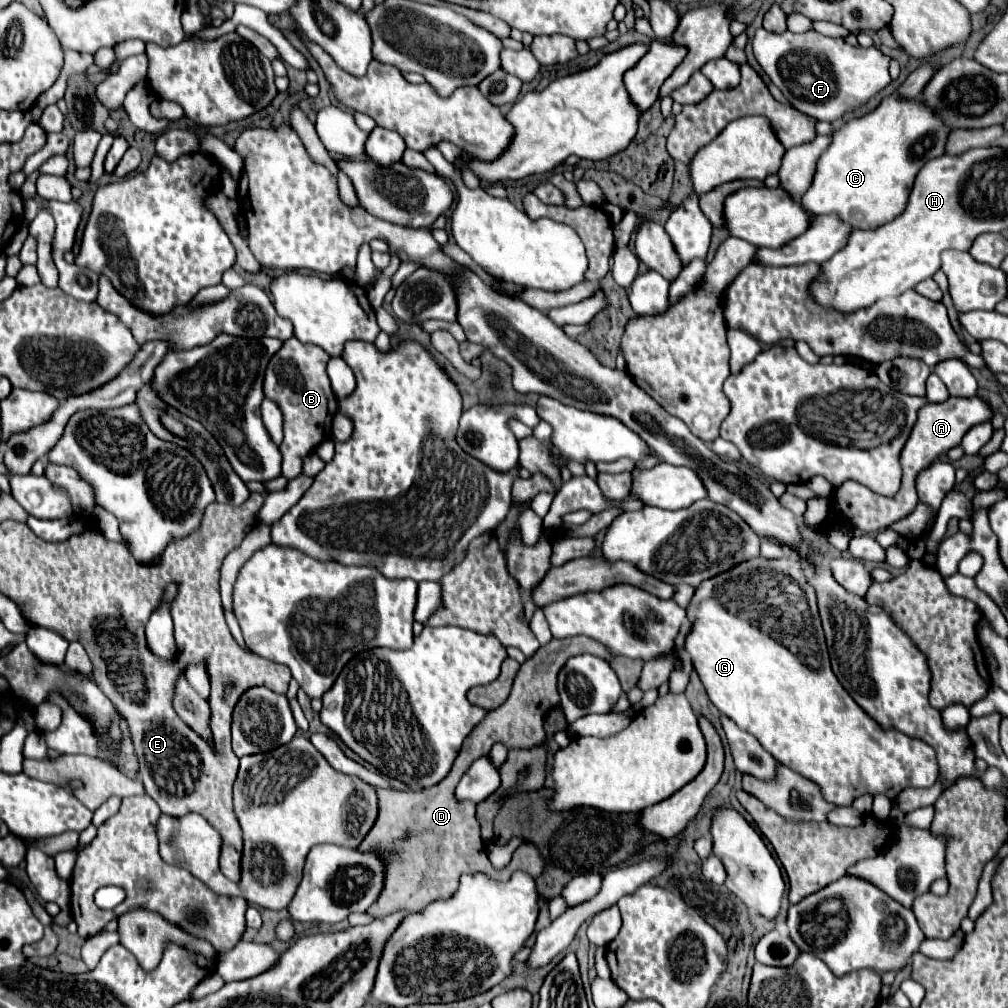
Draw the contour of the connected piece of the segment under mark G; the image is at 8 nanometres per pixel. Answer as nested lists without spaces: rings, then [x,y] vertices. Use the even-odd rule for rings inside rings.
[[[751,559],[707,579],[691,599],[687,619],[693,627],[687,635],[685,651],[691,655],[713,705],[741,729],[755,735],[779,763],[817,783],[827,803],[849,807],[865,793],[883,793],[895,801],[895,795],[907,787],[931,787],[937,781],[935,749],[897,729],[877,725],[831,671],[813,587],[791,559]]]

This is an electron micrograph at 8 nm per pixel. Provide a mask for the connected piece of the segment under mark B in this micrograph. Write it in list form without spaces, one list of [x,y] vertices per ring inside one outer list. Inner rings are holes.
[[[295,337],[287,339],[283,343],[283,347],[273,355],[273,359],[267,365],[267,373],[265,373],[265,383],[263,383],[263,391],[267,399],[273,399],[283,413],[283,431],[285,431],[285,439],[279,445],[281,447],[281,475],[287,479],[299,477],[301,475],[301,463],[305,459],[305,455],[309,455],[309,451],[315,451],[323,441],[331,439],[331,419],[337,413],[337,397],[331,389],[331,381],[327,377],[327,361],[329,355],[325,351],[321,351],[321,347],[311,345],[311,343],[301,343]]]

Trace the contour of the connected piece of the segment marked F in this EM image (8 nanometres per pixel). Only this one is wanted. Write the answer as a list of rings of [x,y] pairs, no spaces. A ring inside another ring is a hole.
[[[757,29],[753,37],[753,55],[757,63],[763,65],[771,83],[783,91],[793,107],[817,121],[833,121],[843,117],[847,111],[867,103],[891,83],[891,59],[875,47],[859,47],[855,35],[831,39],[817,31],[807,31],[801,35],[787,31],[781,35],[765,33],[761,39],[761,29]]]

